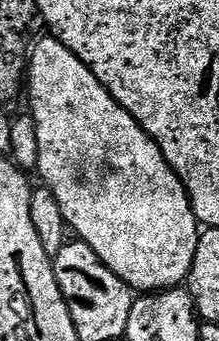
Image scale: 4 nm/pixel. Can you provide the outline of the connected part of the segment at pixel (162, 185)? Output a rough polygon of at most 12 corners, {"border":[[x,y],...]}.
{"border":[[77,51],[28,65],[41,174],[134,291],[203,241],[161,145]]}

